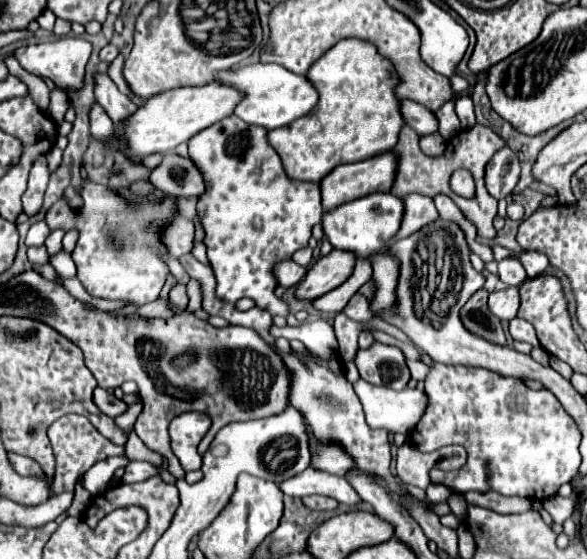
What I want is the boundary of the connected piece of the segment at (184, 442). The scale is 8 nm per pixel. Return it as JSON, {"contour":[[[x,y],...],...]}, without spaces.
{"contour":[[[187,411],[177,415],[169,425],[171,449],[181,461],[185,471],[201,469],[201,455],[197,453],[199,441],[211,427],[211,417],[201,411]]]}

